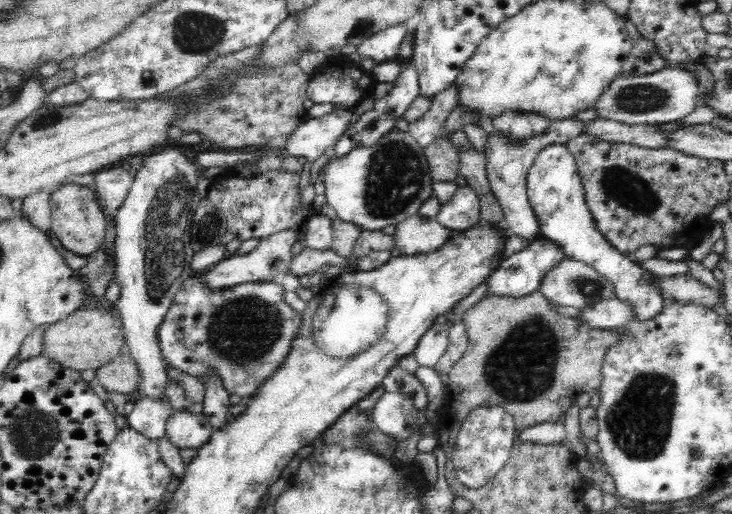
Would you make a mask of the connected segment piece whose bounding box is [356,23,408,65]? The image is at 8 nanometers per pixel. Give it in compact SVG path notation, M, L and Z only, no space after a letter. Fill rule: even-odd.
M406 23L392 25L378 34L374 34L372 38L364 40L362 44L356 48L356 53L360 58L369 58L373 60L375 64L382 62L390 62L397 58L398 48L402 43L402 40L407 36L408 27Z

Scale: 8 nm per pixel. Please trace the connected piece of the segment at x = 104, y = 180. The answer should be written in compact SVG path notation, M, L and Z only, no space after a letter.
M120 166L104 169L94 175L95 193L100 204L110 211L118 210L128 196L132 176Z

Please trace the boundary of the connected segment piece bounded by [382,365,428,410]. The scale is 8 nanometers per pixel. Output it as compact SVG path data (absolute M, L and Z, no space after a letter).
M400 366L393 367L382 384L385 392L397 392L410 397L418 410L426 408L428 402L427 390L421 386L421 383L414 375L400 368Z

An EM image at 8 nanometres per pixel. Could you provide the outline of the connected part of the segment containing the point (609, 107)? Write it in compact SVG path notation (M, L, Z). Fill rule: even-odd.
M670 68L644 76L617 76L593 104L600 118L609 118L626 124L668 124L692 114L701 96L697 74L685 68Z

